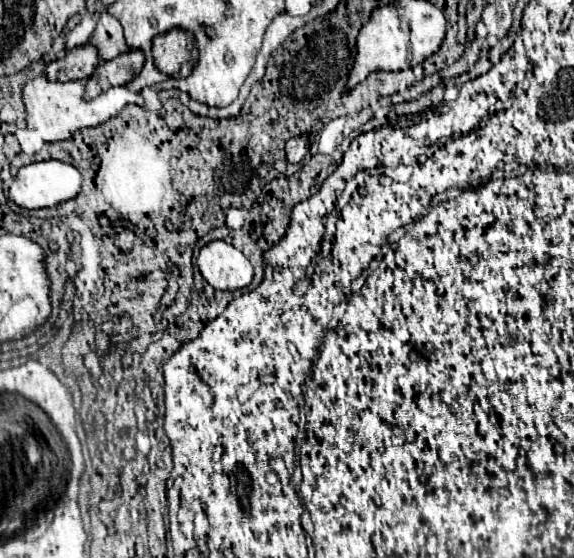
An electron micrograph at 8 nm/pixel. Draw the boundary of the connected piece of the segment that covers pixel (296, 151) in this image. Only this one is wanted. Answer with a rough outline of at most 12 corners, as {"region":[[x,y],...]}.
{"region":[[309,137],[287,141],[285,151],[289,163],[301,163],[305,153],[305,141]]}

